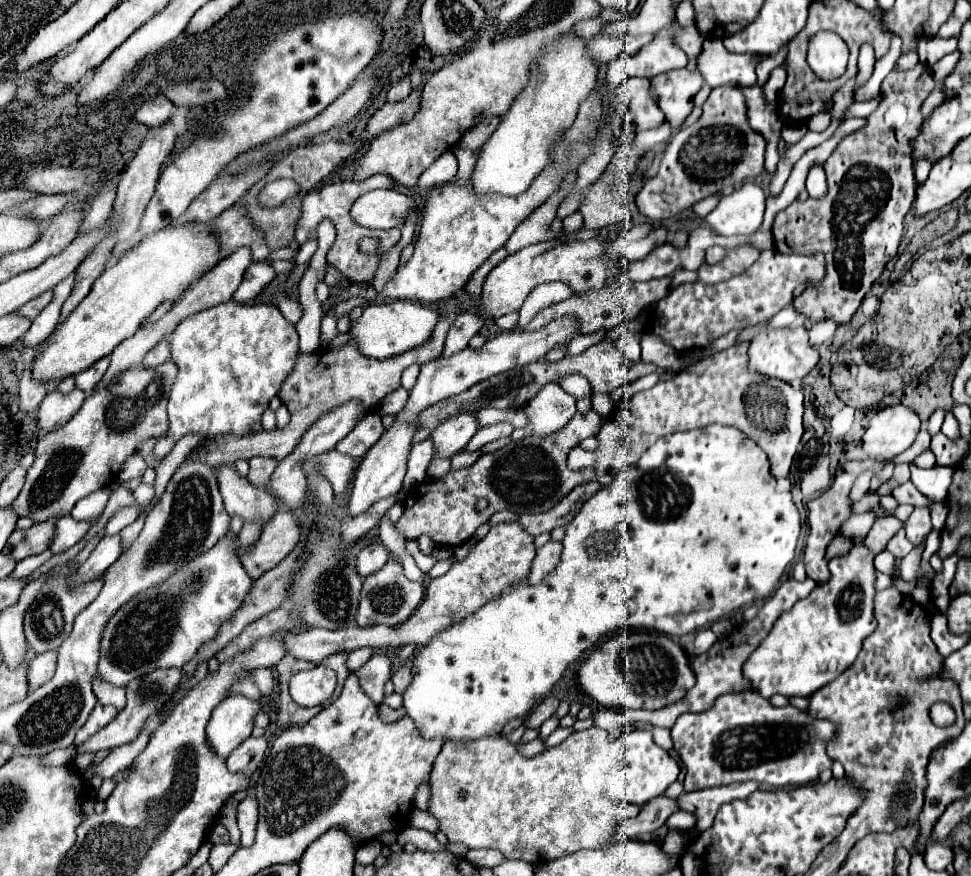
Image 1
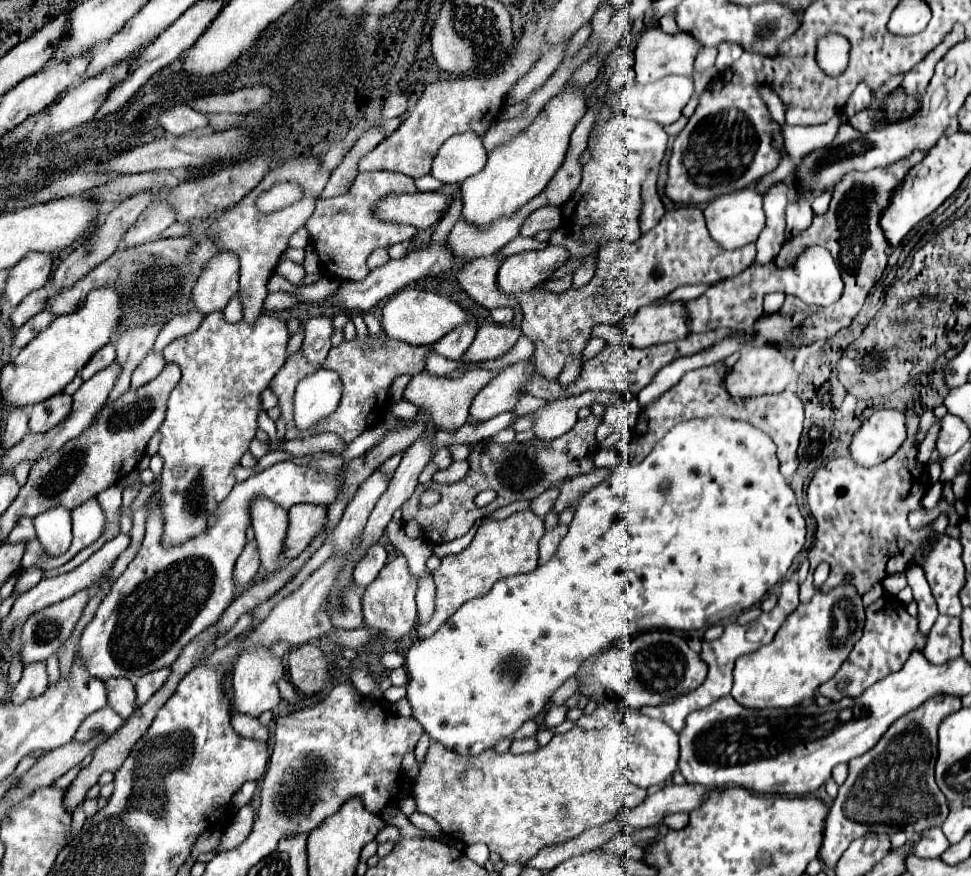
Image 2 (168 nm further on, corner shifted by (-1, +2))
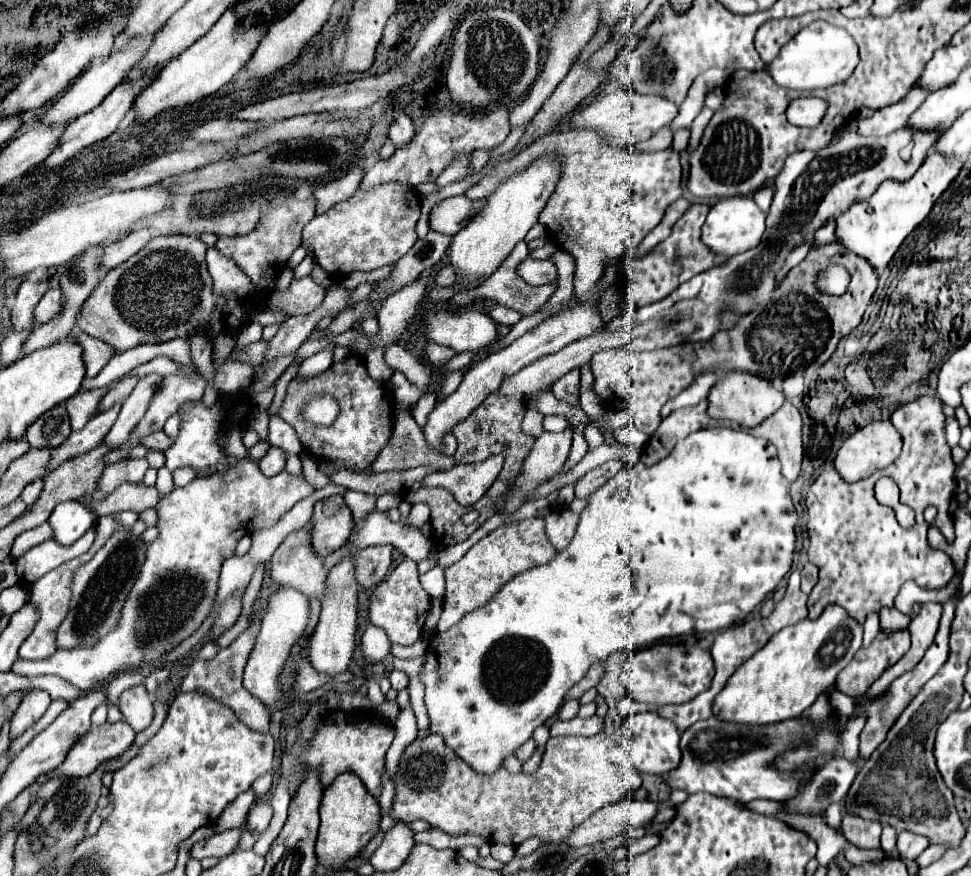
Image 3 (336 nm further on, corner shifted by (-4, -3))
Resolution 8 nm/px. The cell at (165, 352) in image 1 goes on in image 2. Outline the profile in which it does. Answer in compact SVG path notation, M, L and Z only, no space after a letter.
M151 351L151 353L137 365L137 369L133 371L131 389L139 389L141 385L145 385L145 383L149 383L151 379L155 379L155 377L161 373L163 367L165 367L165 359L163 359L163 355Z

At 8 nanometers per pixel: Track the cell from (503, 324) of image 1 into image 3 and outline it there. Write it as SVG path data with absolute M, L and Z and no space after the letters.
M496 304L496 306L494 306L494 310L490 312L490 316L492 316L492 320L494 320L494 322L504 324L504 326L514 326L514 324L522 318L522 314L520 314L520 312L510 310L510 308L504 308L504 306L500 306L500 304Z

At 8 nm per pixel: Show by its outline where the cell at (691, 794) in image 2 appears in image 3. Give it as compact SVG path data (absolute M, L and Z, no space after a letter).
M622 800L610 806L604 806L594 816L590 816L580 828L572 832L566 844L580 848L588 844L606 842L614 836L620 836L628 828L642 828L654 820L658 814L658 804L652 800Z

